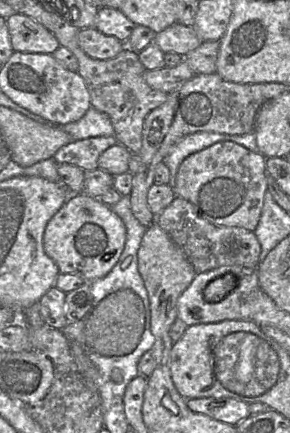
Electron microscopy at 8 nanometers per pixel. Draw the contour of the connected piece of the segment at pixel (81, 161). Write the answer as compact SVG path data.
M114 136L91 137L77 140L61 147L53 156L58 164L68 163L82 170L92 171L98 168L100 155L109 147L115 145Z

